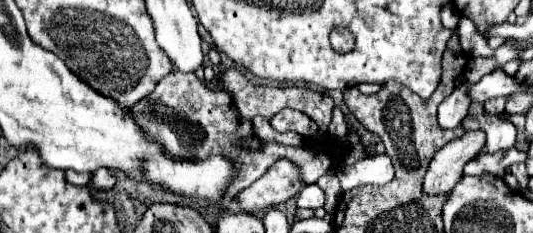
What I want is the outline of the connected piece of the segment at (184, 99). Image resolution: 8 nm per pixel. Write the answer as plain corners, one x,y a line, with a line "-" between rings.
171,71
165,79
159,81
159,85
155,87
155,91
151,95
147,95
139,103
135,103
131,109
135,111
135,119
139,119
139,125
143,127
143,131
151,131
151,135
155,135
155,139
159,139
163,145
167,145
171,155
179,155
179,159
205,159
207,155
215,155
217,153
217,155
225,155
227,159
237,163
239,179
229,187
227,199
225,199
223,205
227,205
241,189
249,187
255,179
259,179
281,157
287,157
293,163
299,163
305,183
317,183
319,177
323,177
327,173
333,173
333,175
337,173
335,161
331,161
331,157
327,153
323,153
323,151
305,149
305,147
287,147
287,145
279,145
279,143
259,143
259,139
255,139
255,135
251,131
251,123
249,121
245,123
245,131
239,131
241,115
239,115
237,107
233,105
231,97
227,93
223,93
223,91
207,89
195,75
183,75
181,71

